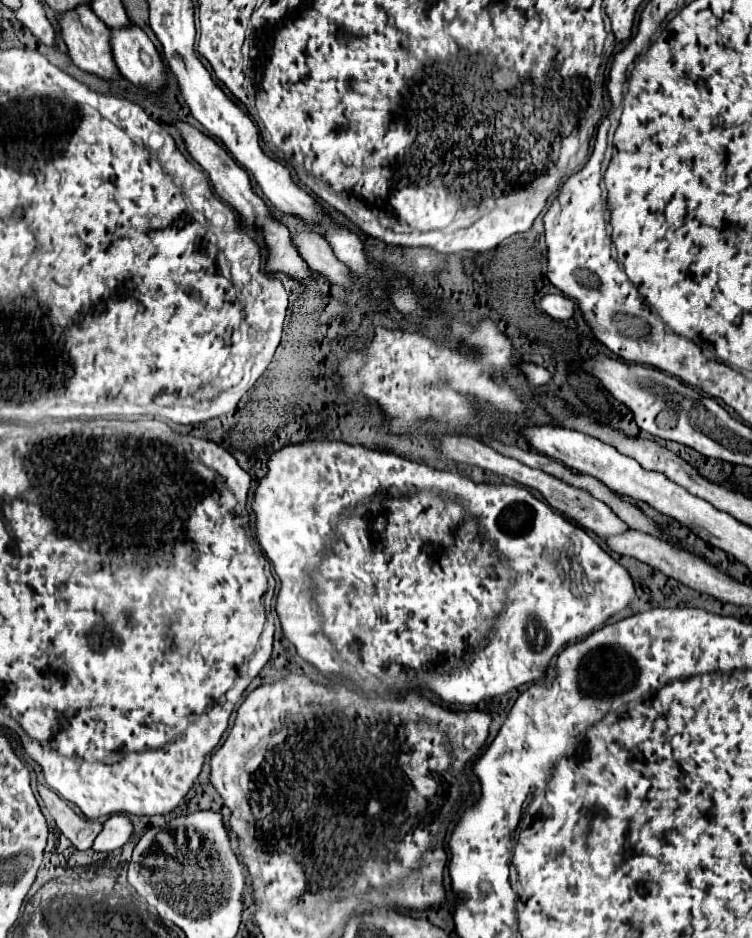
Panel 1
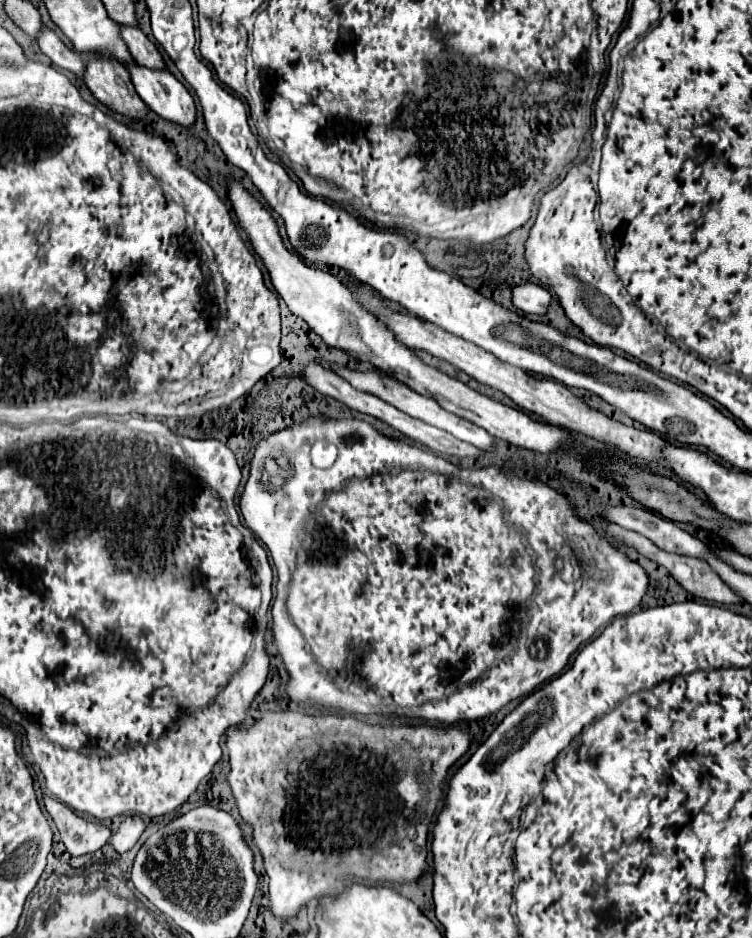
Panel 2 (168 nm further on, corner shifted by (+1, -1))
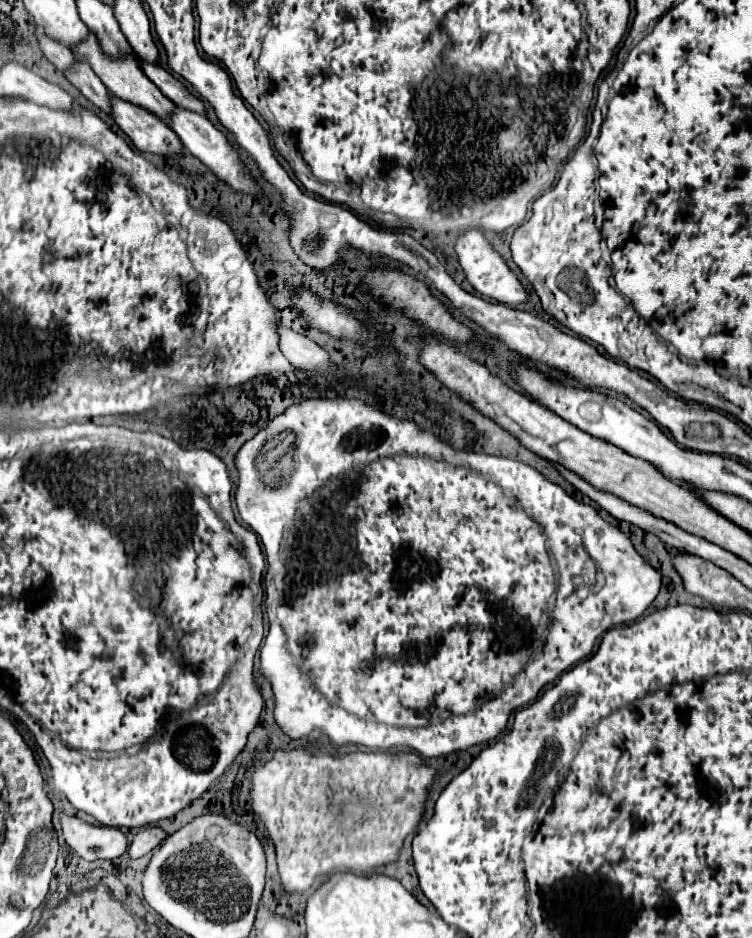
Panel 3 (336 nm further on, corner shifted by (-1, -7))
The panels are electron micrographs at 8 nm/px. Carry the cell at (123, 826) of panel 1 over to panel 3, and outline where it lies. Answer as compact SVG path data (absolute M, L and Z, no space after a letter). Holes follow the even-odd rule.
M141 827L139 833L133 837L133 841L129 843L127 853L131 859L139 859L149 851L153 851L163 839L165 839L165 833L159 827Z

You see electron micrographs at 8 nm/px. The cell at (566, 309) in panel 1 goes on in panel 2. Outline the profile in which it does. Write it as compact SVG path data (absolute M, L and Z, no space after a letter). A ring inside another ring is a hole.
M523 283L523 285L513 285L511 289L513 295L513 305L523 311L523 313L535 313L543 315L551 303L551 295L547 289L535 285L535 283Z

